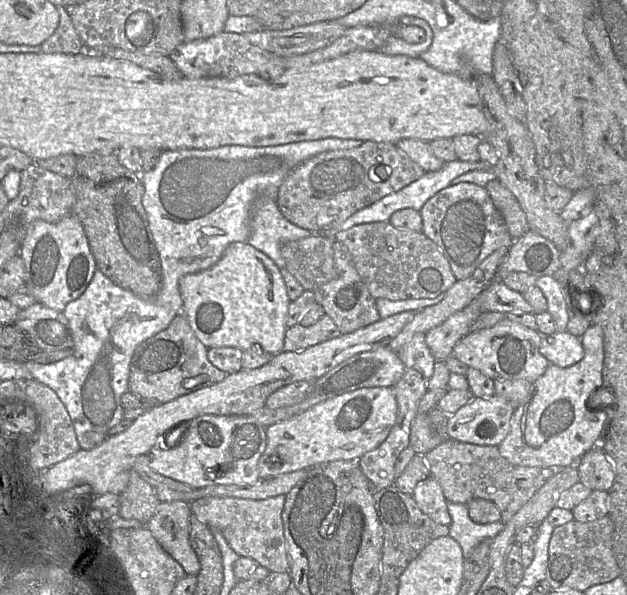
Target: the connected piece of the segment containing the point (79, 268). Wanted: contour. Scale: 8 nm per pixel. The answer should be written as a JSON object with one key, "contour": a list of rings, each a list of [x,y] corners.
{"contour":[[[70,214],[57,222],[43,220],[33,222],[21,242],[20,256],[25,264],[25,286],[29,292],[35,297],[37,302],[60,312],[64,311],[69,302],[79,298],[83,294],[97,270],[97,263],[85,230],[80,220],[74,214]]]}

